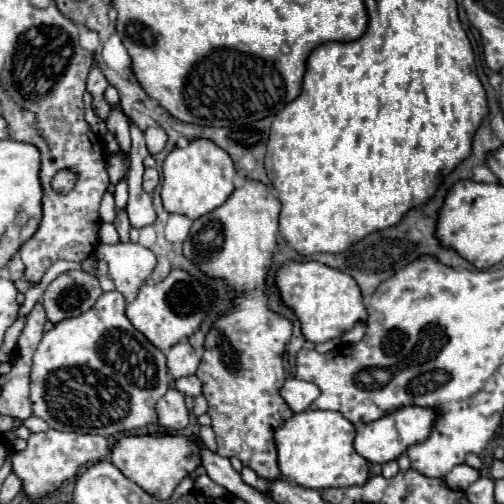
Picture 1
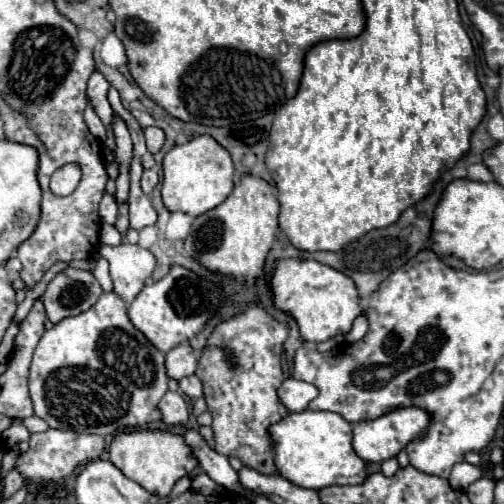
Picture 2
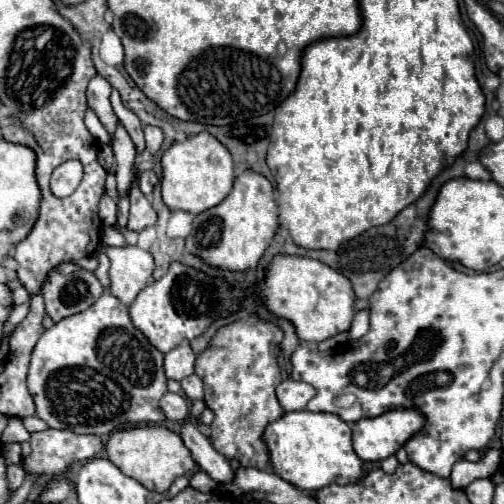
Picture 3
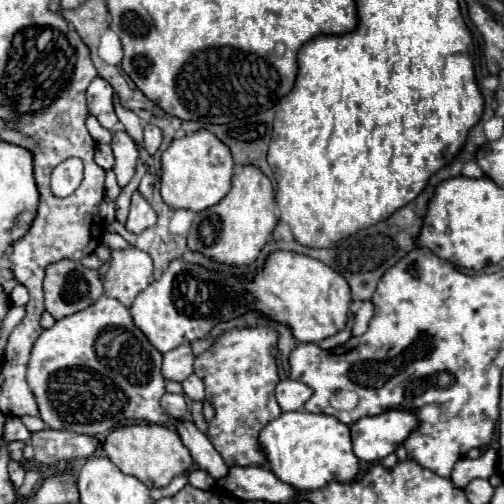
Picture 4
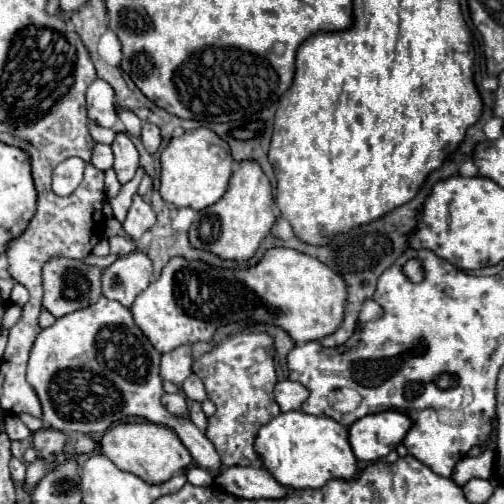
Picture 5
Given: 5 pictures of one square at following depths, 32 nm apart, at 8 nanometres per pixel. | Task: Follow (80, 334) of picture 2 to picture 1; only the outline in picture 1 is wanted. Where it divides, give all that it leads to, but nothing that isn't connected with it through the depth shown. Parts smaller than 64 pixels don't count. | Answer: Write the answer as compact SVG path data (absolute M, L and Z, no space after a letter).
M116 290L104 292L88 312L62 320L42 336L32 364L30 398L34 416L46 420L50 428L62 432L100 434L108 438L156 422L154 404L170 388L172 376L168 374L164 352L152 346L146 336L130 324L124 312L124 296L120 296L120 292Z

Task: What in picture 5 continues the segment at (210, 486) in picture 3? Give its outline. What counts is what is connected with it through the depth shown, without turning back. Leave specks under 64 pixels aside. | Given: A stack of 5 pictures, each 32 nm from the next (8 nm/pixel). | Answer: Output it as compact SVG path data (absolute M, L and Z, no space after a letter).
M198 466L188 468L186 478L188 478L188 482L194 484L194 486L204 486L204 488L206 488L206 486L212 486L212 484L214 484L214 476L212 476L208 470L198 468Z

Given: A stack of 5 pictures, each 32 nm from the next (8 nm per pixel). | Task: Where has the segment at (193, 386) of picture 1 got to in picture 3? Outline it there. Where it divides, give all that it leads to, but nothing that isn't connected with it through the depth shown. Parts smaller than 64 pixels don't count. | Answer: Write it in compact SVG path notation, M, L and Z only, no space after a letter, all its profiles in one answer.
M192 374L192 376L188 376L188 378L184 378L182 382L180 382L180 386L182 386L182 390L184 390L184 394L190 398L190 400L200 400L200 398L204 398L204 390L202 390L202 380L196 376L196 374Z

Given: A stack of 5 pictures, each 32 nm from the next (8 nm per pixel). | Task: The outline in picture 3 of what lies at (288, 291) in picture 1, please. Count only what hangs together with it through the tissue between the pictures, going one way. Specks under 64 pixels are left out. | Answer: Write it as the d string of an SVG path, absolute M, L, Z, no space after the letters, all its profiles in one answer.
M274 256L266 280L260 284L260 294L270 312L294 322L302 342L322 342L340 332L348 332L358 312L352 282L334 268L304 256Z

